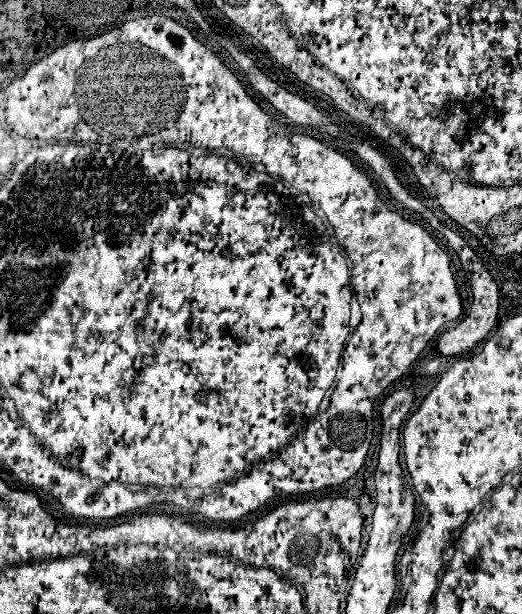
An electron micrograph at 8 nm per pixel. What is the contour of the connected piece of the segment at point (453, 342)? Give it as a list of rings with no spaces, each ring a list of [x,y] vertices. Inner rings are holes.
[[[480,266],[476,270],[468,270],[468,280],[470,280],[470,286],[472,286],[472,294],[474,294],[474,300],[472,300],[472,312],[452,330],[446,330],[440,340],[438,340],[438,350],[444,354],[444,356],[462,356],[462,354],[468,354],[482,338],[486,338],[486,334],[494,328],[496,324],[496,314],[498,314],[498,304],[500,304],[500,288],[498,284],[494,282],[494,278],[490,276],[490,272]]]

